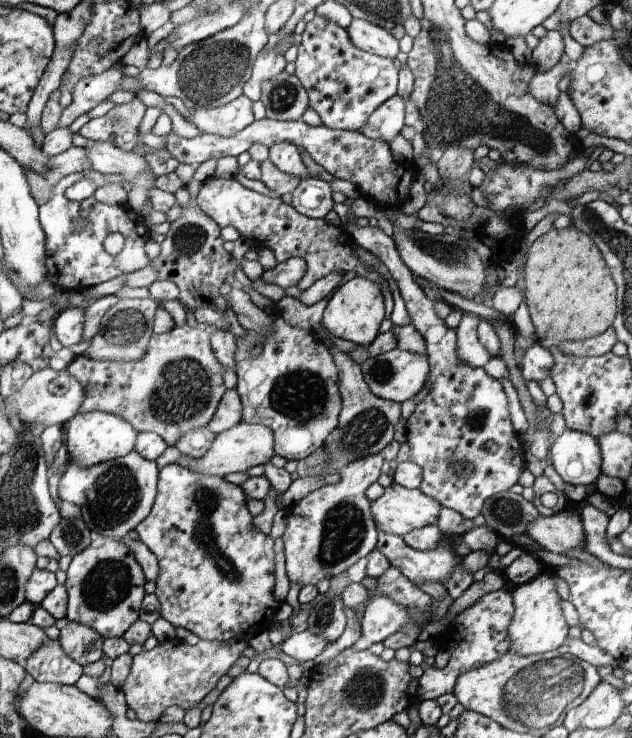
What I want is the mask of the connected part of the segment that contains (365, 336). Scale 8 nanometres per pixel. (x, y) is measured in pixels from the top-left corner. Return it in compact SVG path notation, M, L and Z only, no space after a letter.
M356 275L340 285L338 290L329 298L323 312L322 322L324 328L332 336L344 338L344 340L366 349L366 346L373 344L378 336L382 320L384 320L384 298L380 294L378 282L374 282L366 276Z

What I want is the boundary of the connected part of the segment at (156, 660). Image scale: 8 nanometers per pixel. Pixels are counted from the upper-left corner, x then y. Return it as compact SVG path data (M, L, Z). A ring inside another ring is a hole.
M174 638L158 643L152 650L140 651L133 658L130 672L120 689L127 708L132 708L142 722L157 722L170 706L180 706L185 711L198 706L246 648L248 644L239 640L200 641L188 646Z

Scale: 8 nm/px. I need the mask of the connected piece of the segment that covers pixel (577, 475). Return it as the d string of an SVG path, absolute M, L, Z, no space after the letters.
M566 429L552 439L552 464L568 486L588 486L601 474L602 454L598 439Z

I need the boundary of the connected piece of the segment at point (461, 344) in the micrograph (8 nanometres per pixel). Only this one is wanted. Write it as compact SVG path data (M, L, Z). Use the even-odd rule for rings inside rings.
M461 313L460 324L456 328L456 348L458 356L464 364L473 367L483 367L492 357L490 353L483 351L482 344L478 340L478 324L482 319L475 313Z

